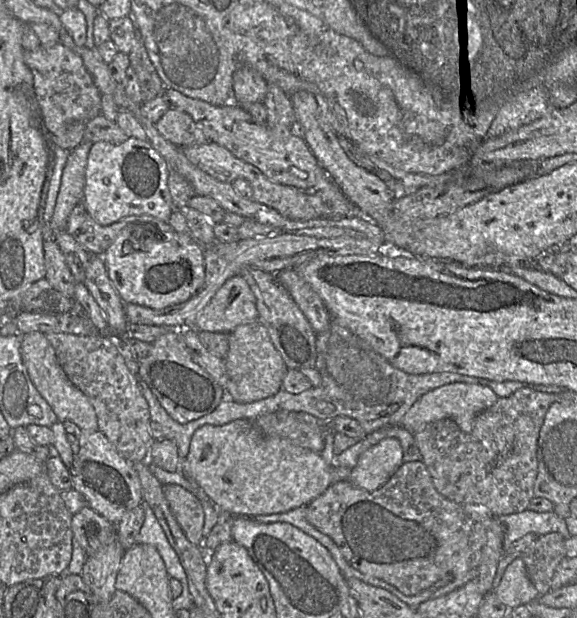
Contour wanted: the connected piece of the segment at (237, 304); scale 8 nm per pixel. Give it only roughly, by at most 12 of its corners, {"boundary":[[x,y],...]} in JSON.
{"boundary":[[241,275],[229,278],[198,314],[195,329],[230,333],[257,321]]}

